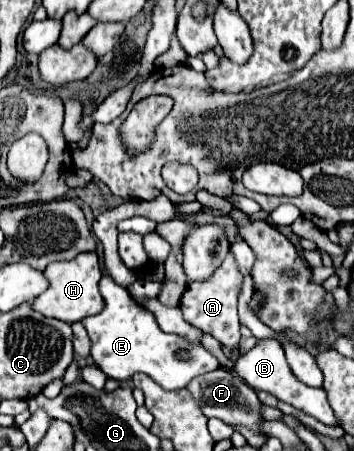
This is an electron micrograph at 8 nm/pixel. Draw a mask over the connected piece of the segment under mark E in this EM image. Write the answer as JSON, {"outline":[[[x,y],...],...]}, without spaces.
{"outline":[[[103,275],[99,281],[99,291],[105,301],[103,311],[81,323],[91,339],[91,357],[107,377],[127,381],[135,373],[145,373],[163,389],[173,391],[187,387],[187,383],[199,375],[219,369],[219,361],[205,347],[193,347],[185,339],[161,331],[153,313],[141,307],[129,291],[119,287],[109,275]]]}

